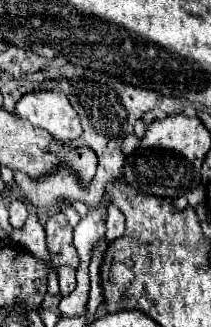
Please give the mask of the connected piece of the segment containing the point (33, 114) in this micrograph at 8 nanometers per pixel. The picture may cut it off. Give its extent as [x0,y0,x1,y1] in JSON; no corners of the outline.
[16,90,82,142]

